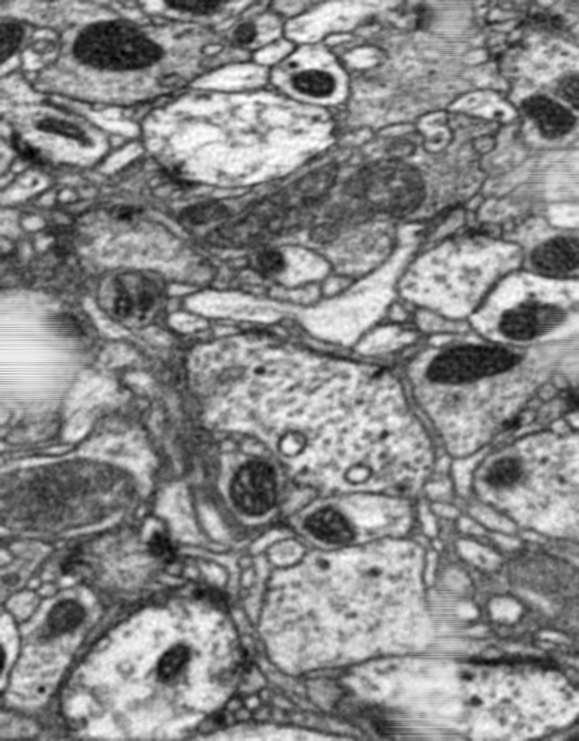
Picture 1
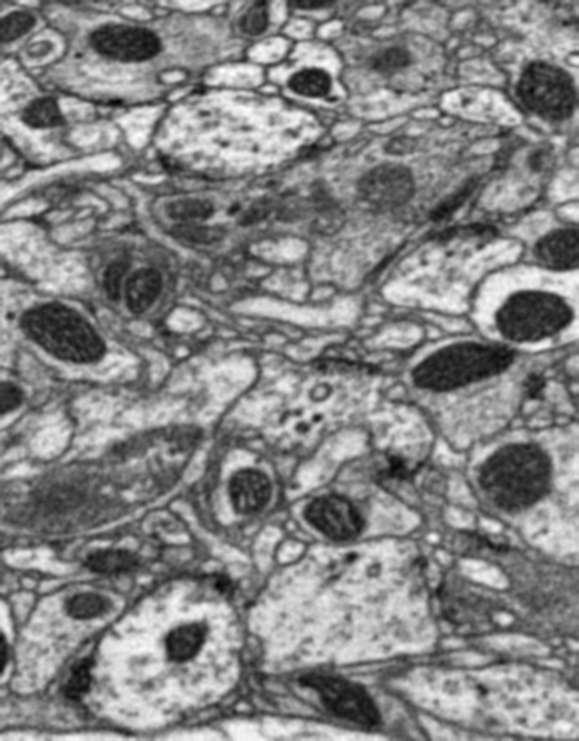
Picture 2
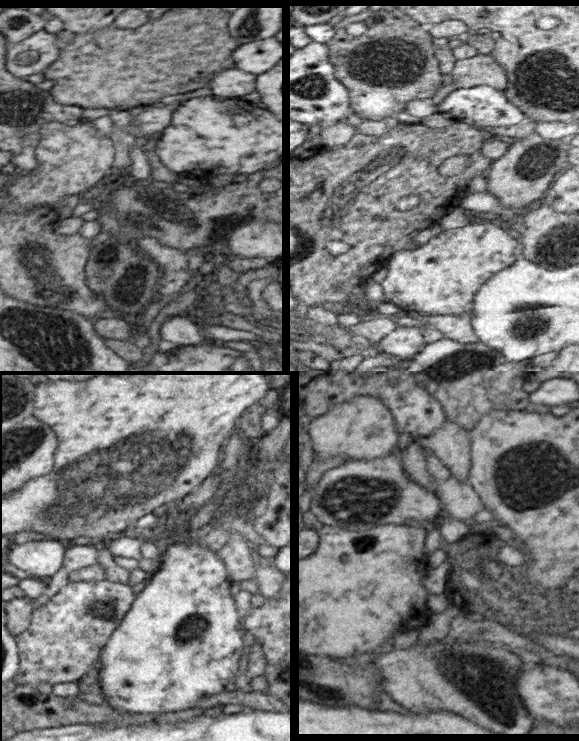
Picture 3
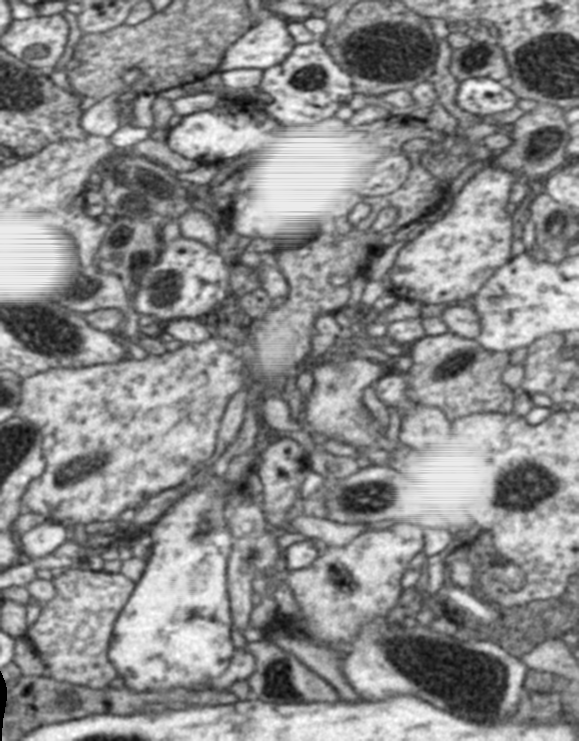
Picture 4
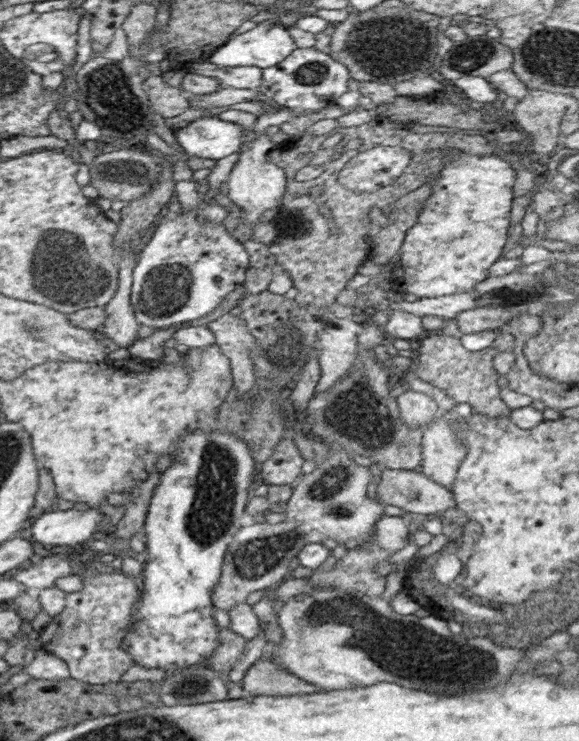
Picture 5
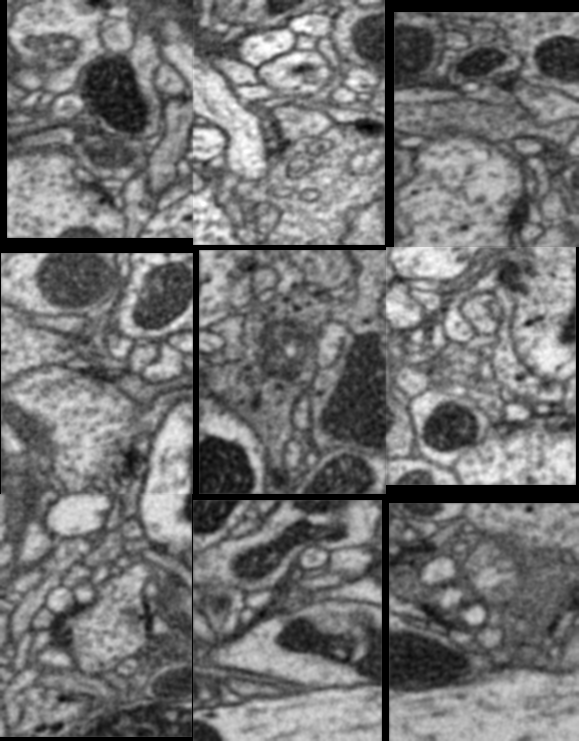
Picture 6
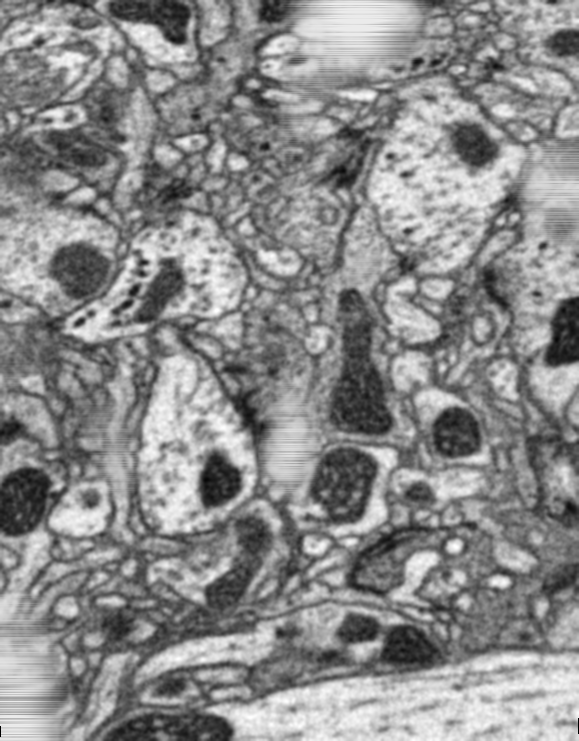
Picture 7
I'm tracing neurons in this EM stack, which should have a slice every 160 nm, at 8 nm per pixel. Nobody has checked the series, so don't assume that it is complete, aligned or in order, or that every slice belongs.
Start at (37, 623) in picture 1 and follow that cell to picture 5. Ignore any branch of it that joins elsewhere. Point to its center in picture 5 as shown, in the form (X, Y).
(89, 635)

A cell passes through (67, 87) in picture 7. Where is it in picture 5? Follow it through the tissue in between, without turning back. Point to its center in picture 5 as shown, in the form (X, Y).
(47, 43)

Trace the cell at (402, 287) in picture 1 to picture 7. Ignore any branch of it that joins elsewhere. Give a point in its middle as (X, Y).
(444, 170)

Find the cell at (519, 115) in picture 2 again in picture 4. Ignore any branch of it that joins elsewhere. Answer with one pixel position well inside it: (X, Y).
(483, 97)

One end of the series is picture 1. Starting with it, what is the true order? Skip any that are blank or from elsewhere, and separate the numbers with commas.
1, 2, 3, 4, 5, 6, 7

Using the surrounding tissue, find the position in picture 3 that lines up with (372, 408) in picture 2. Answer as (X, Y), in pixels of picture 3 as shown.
(381, 400)

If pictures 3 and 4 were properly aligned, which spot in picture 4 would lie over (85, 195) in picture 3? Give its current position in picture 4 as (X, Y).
(93, 187)

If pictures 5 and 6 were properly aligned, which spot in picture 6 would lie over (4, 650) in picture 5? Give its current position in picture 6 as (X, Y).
(2, 645)

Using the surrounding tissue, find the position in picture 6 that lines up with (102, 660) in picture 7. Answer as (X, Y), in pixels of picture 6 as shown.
(100, 655)

